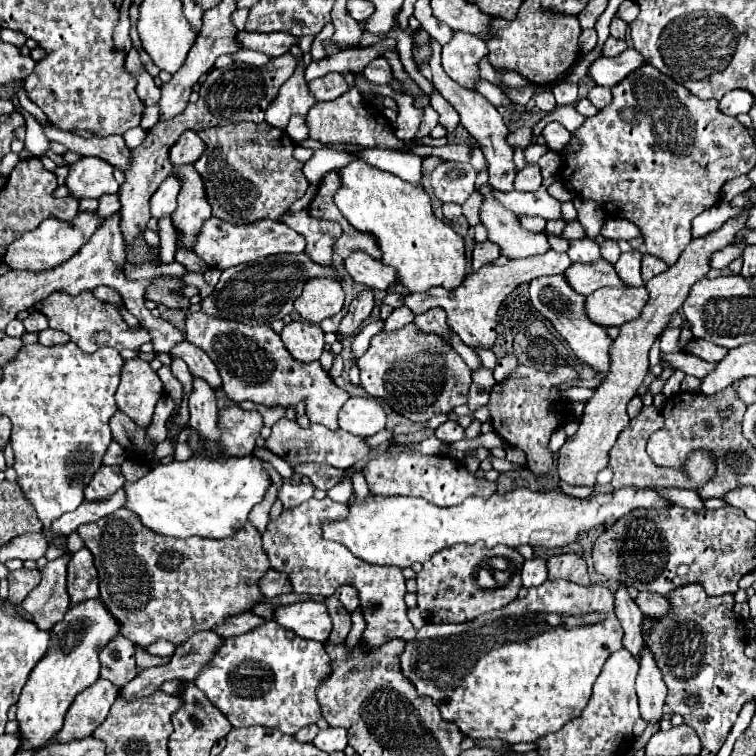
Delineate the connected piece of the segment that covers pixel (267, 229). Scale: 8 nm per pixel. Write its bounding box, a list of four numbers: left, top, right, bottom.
[195,218,305,268]

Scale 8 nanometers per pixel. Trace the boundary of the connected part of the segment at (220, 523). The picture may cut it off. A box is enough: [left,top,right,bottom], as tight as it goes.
[123,378,271,538]

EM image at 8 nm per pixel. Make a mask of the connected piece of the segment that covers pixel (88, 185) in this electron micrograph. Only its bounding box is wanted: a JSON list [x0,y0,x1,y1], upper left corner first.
[65,156,119,200]

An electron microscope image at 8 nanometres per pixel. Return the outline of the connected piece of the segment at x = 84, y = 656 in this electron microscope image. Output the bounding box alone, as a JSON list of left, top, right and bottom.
[17,600,117,750]

